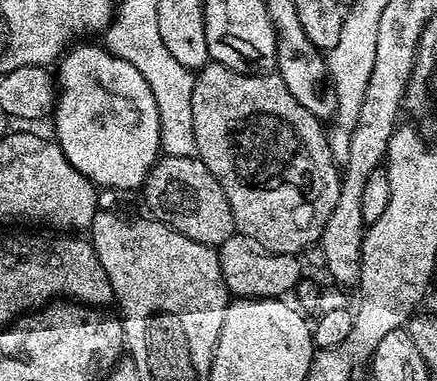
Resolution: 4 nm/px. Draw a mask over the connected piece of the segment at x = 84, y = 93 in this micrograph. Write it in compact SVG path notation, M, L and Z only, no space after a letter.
M84 43L73 44L58 62L60 77L58 73L58 92L54 106L54 141L60 145L69 163L88 177L95 186L139 190L162 153L158 103L154 103L150 83L142 79L142 71L138 71L134 63L126 63L126 59L116 57L104 48L103 44L80 44Z

